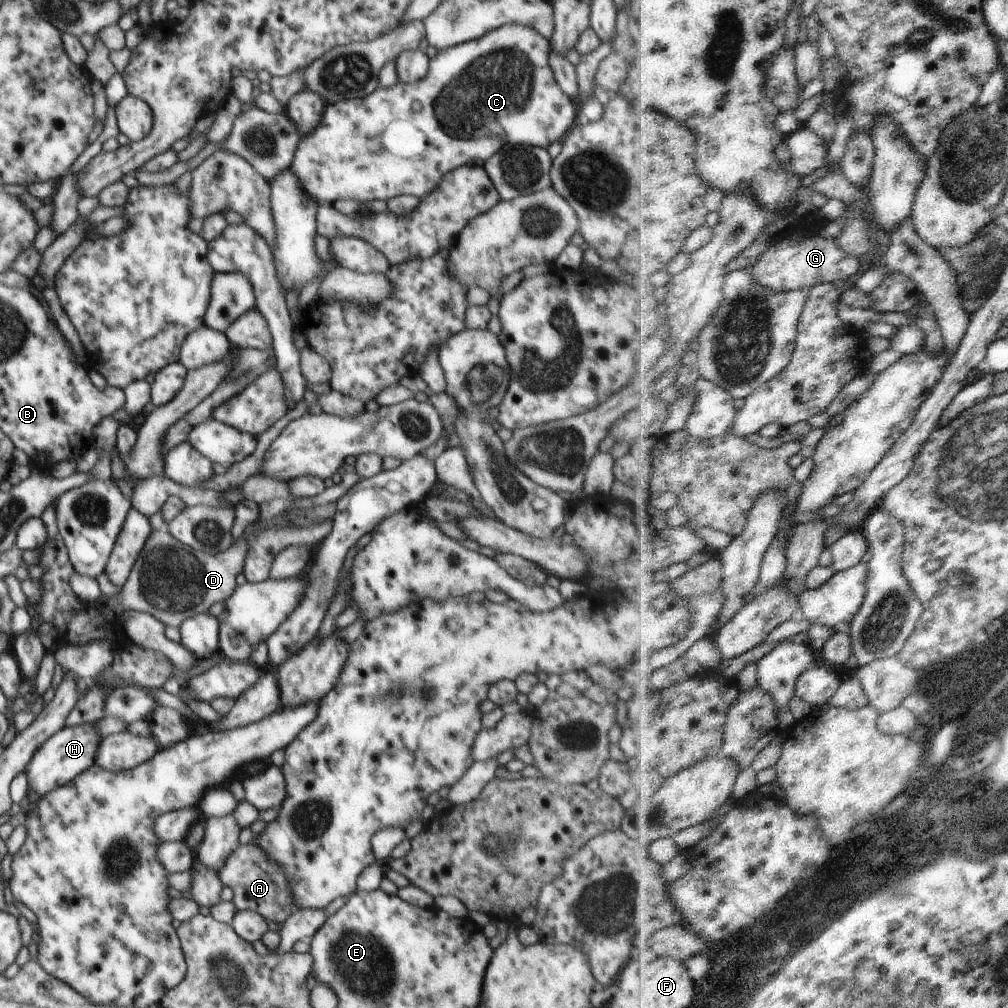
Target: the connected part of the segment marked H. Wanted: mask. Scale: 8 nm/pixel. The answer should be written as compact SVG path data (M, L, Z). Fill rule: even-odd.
M86 723L74 726L64 726L56 734L53 734L44 744L41 744L27 764L24 773L28 779L27 796L32 801L31 808L37 800L47 792L65 785L85 770L94 765L97 748L100 746L101 737L94 723Z

